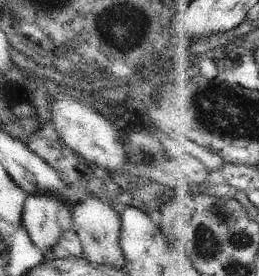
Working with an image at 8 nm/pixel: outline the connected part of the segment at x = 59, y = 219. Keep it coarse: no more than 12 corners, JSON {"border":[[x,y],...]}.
{"border":[[27,196],[22,225],[51,259],[74,221],[54,196]]}

